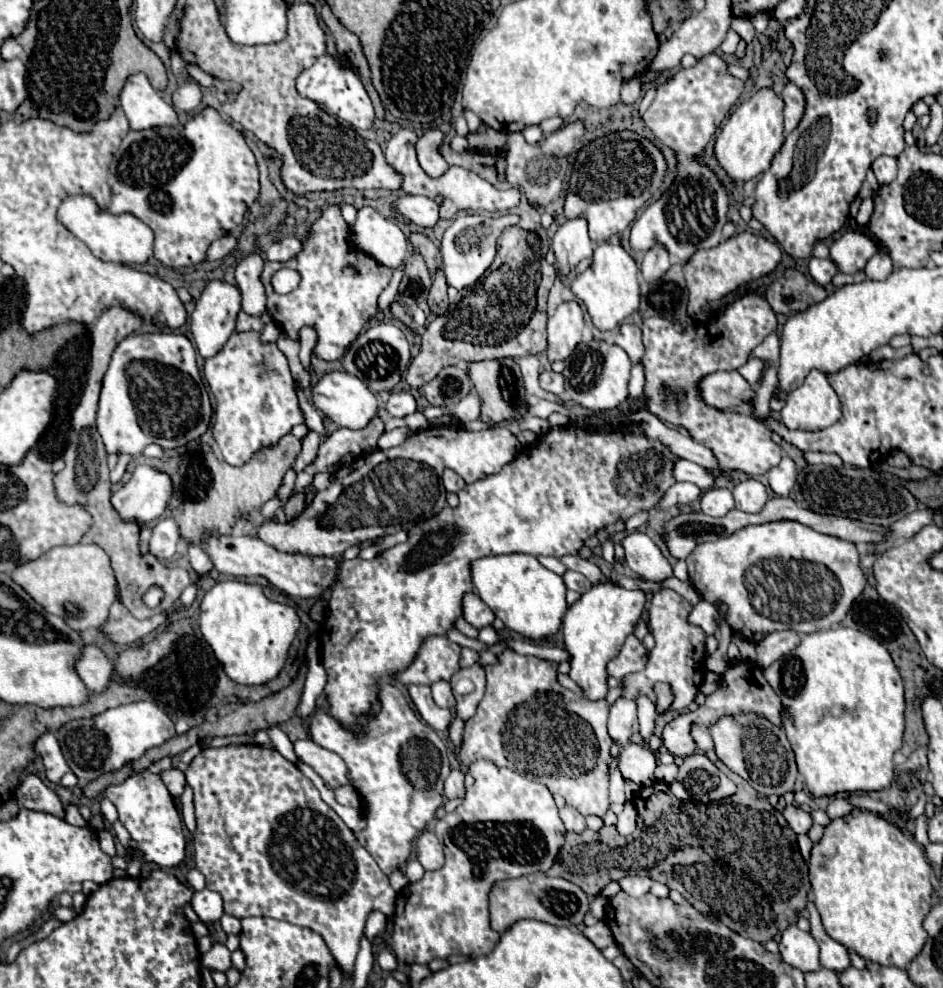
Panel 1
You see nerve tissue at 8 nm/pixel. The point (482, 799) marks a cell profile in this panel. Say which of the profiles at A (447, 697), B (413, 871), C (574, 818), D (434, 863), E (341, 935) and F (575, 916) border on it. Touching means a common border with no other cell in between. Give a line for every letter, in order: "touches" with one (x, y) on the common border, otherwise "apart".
A: apart
B: touches (419, 879)
C: touches (562, 820)
D: touches (443, 851)
E: touches (395, 905)
F: touches (494, 886)

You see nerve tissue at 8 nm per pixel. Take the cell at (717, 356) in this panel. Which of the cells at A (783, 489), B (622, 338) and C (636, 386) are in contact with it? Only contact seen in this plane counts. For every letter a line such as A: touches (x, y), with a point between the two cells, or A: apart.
A: touches (775, 465)
B: touches (642, 342)
C: touches (644, 377)

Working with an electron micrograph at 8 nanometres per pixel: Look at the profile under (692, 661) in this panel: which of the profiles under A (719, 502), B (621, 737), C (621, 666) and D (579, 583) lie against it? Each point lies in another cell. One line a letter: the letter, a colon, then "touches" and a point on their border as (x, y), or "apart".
A: apart
B: touches (628, 698)
C: touches (640, 670)
D: apart

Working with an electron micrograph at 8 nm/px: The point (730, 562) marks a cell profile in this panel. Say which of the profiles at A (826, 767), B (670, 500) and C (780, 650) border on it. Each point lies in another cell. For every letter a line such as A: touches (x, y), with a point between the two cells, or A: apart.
A: touches (820, 630)
B: apart
C: touches (780, 630)

